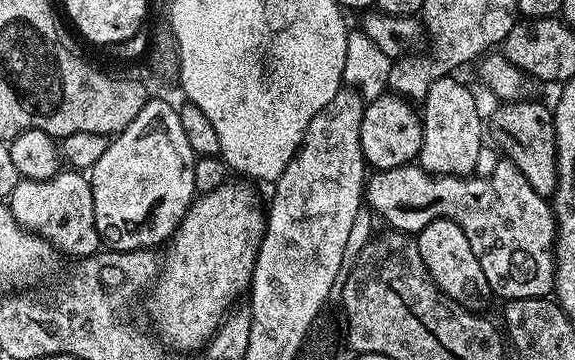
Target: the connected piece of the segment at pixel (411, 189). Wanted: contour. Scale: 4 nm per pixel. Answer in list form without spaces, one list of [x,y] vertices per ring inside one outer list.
[[[498,160],[495,171],[491,171],[489,177],[439,177],[436,173],[428,173],[417,163],[391,167],[374,172],[368,178],[363,197],[368,208],[370,205],[389,224],[386,226],[390,230],[399,233],[416,235],[427,227],[427,223],[441,217],[463,227],[463,235],[467,235],[467,243],[471,243],[471,251],[475,251],[475,259],[479,259],[479,267],[483,267],[489,293],[501,297],[502,302],[549,297],[554,292],[557,218],[553,215],[552,204],[540,197],[527,179],[523,179],[523,171],[519,171],[515,163]]]

